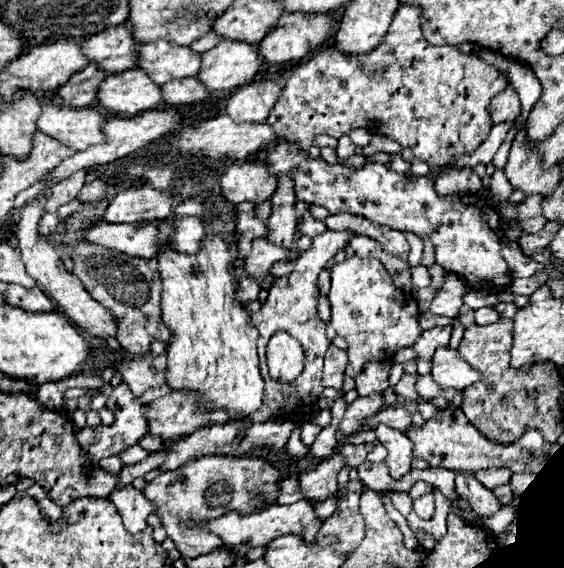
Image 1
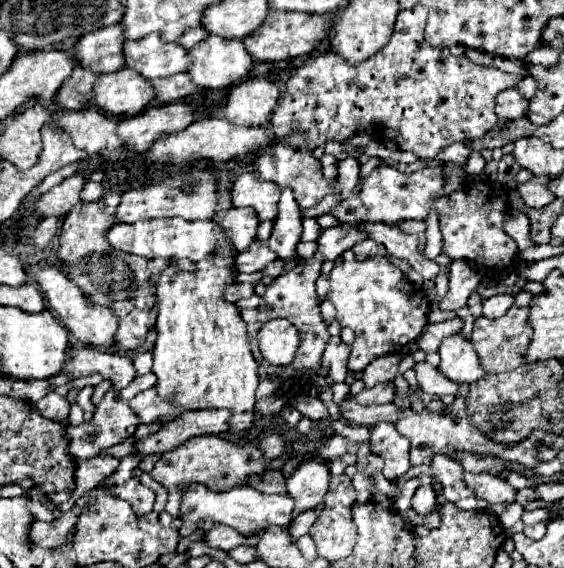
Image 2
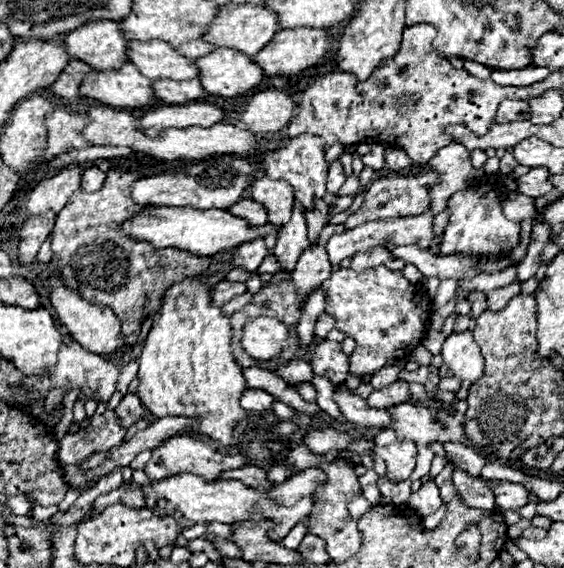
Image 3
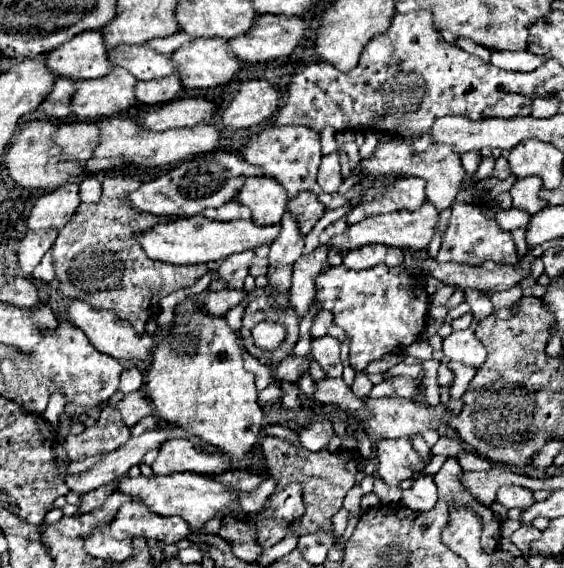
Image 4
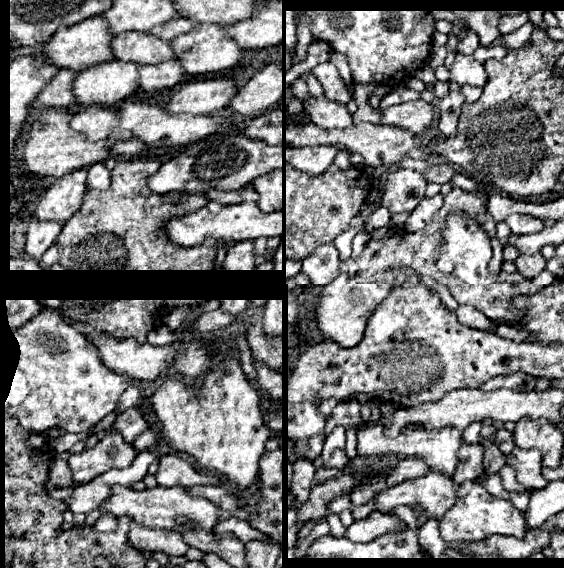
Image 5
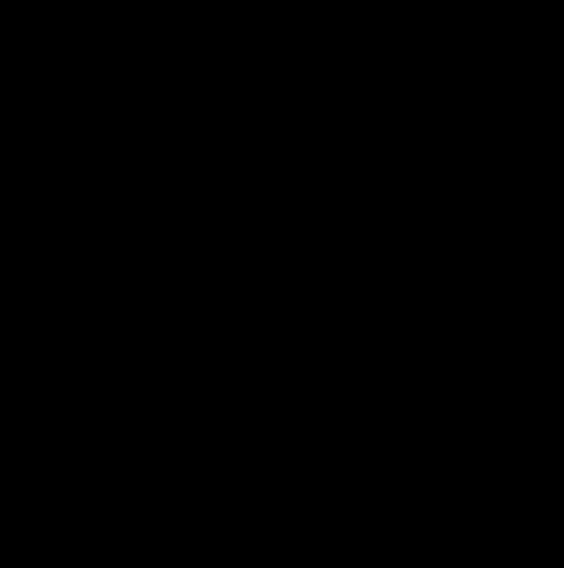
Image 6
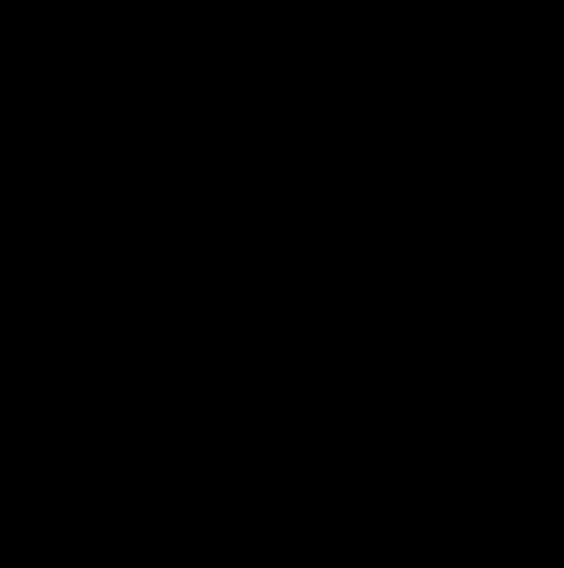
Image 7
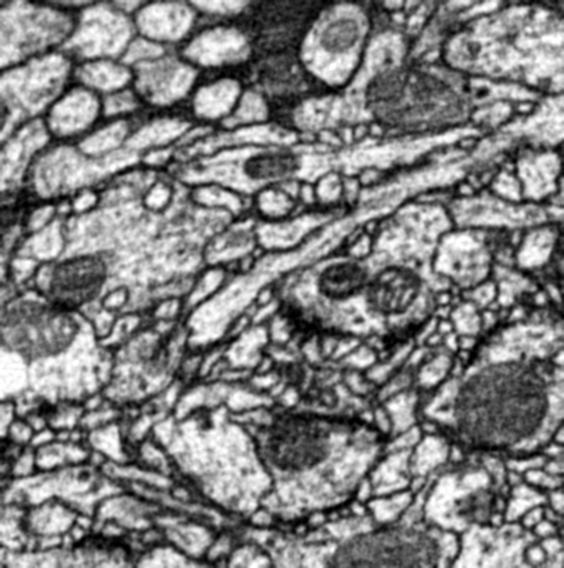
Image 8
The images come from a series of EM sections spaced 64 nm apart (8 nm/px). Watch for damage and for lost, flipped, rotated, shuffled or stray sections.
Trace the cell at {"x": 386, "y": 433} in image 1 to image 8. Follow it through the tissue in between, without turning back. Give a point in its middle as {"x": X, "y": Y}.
{"x": 391, "y": 475}

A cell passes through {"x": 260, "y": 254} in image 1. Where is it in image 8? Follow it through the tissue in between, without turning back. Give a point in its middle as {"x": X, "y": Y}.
{"x": 211, "y": 281}

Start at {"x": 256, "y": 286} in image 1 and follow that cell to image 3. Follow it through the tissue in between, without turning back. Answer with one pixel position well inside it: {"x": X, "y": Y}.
{"x": 224, "y": 292}

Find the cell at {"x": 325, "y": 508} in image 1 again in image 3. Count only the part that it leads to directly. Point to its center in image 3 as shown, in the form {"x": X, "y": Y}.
{"x": 294, "y": 539}

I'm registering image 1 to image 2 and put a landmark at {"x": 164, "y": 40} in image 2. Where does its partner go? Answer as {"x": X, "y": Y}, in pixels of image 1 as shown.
{"x": 166, "y": 45}

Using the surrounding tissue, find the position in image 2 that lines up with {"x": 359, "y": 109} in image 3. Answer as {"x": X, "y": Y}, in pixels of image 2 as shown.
{"x": 350, "y": 97}

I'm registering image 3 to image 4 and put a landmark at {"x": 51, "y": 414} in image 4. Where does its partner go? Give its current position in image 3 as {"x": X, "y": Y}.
{"x": 48, "y": 421}

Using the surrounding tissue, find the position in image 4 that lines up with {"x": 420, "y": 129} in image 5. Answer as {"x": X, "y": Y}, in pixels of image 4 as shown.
{"x": 416, "y": 402}

